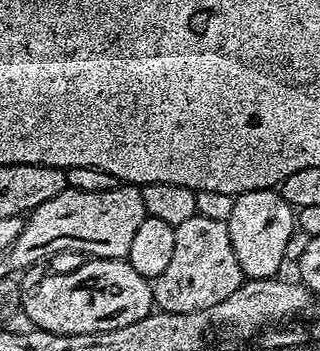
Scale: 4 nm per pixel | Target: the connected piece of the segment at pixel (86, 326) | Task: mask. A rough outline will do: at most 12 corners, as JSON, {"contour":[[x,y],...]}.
{"contour":[[90,258],[22,284],[22,311],[52,334],[140,322],[151,281]]}

